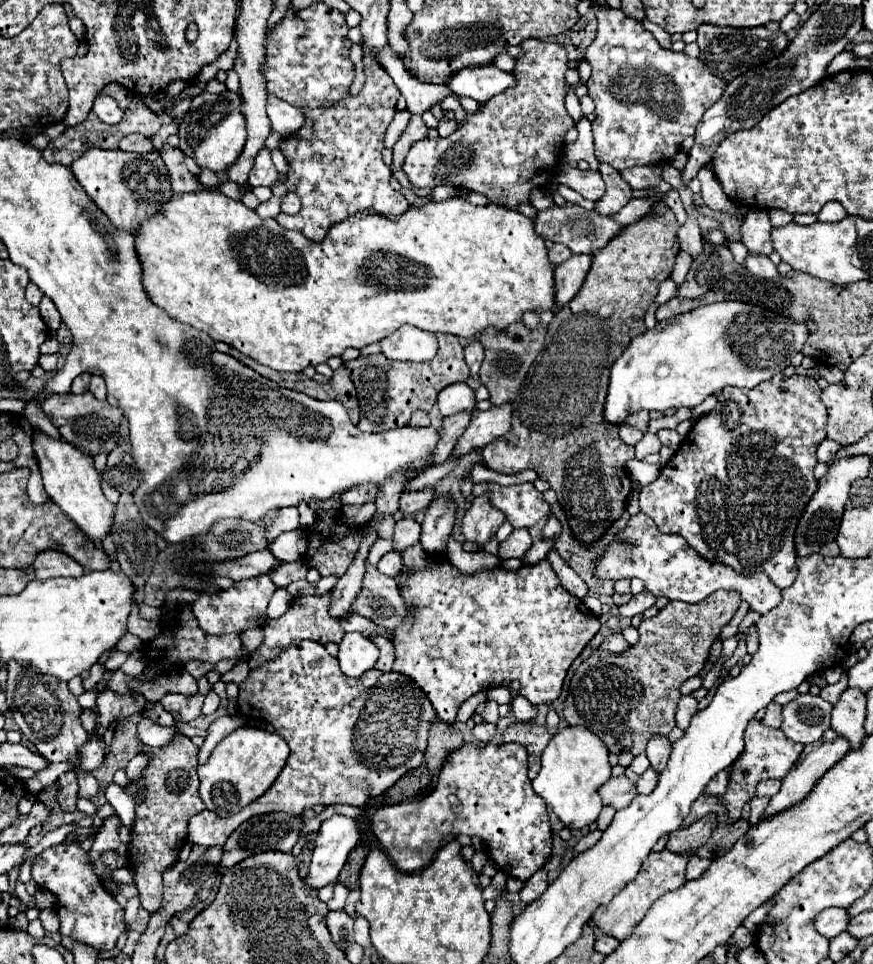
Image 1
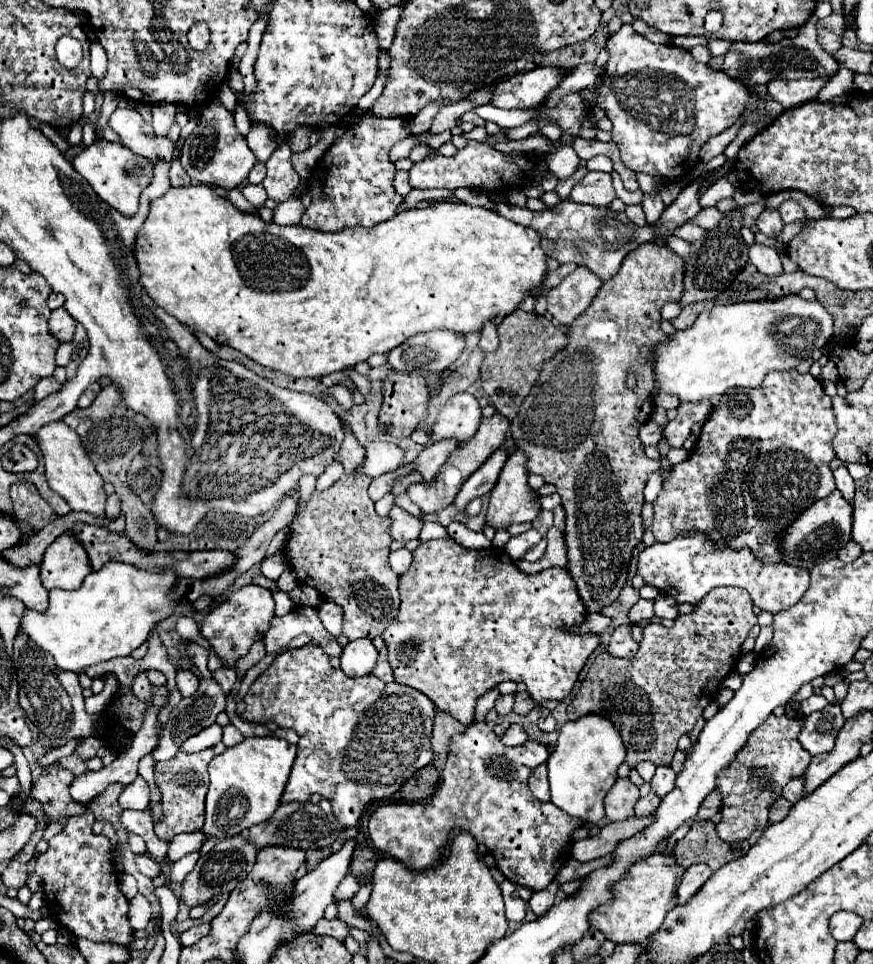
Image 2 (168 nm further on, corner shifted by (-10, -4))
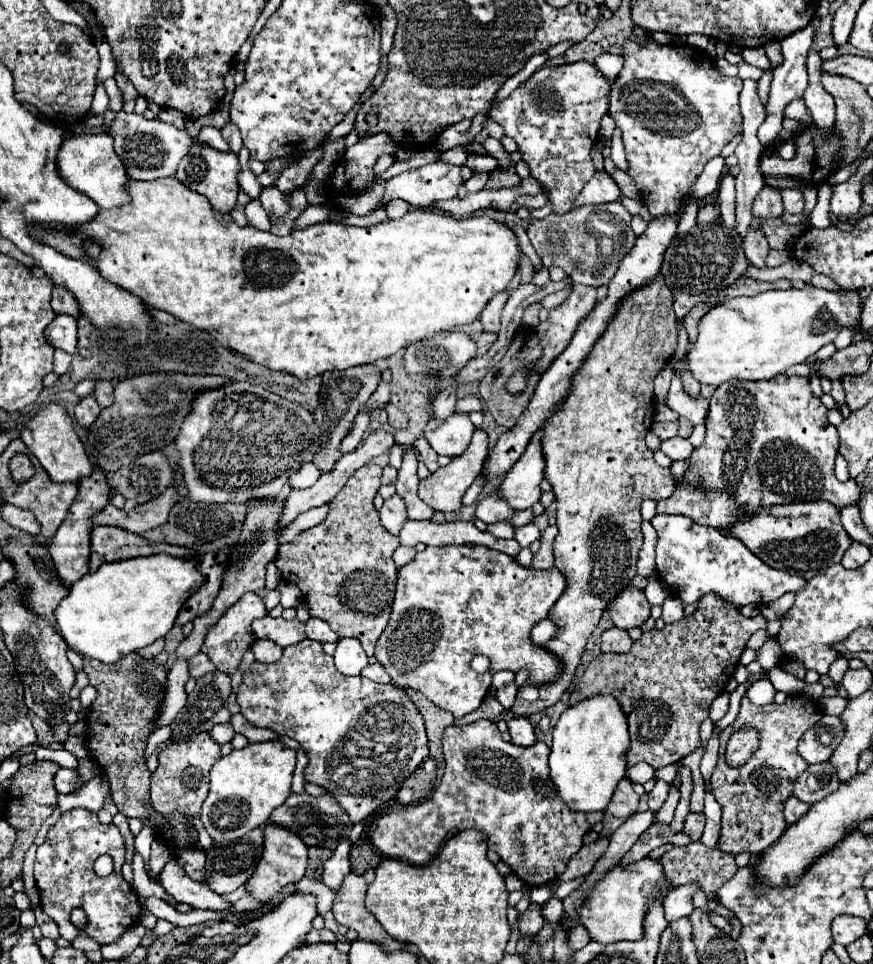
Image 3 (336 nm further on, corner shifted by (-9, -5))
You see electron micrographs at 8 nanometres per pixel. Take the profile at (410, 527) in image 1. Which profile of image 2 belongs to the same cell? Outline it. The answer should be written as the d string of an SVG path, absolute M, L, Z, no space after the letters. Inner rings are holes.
M393 505L393 509L389 511L389 519L391 519L391 537L393 539L411 541L411 539L419 537L421 519L411 517L407 511L403 511L397 505Z

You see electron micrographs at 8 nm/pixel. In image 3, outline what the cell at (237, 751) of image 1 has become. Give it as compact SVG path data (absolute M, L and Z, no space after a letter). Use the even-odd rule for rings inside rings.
M278 740L248 744L246 748L232 750L228 756L222 756L210 770L210 794L202 804L200 820L204 822L206 828L220 830L220 822L226 824L230 818L230 808L234 808L234 830L232 838L230 838L230 828L226 830L226 840L236 840L242 834L258 826L264 826L270 812L282 806L282 802L290 796L294 766L296 766L296 752ZM210 810L220 810L220 812L210 812ZM214 822L218 822L218 826Z

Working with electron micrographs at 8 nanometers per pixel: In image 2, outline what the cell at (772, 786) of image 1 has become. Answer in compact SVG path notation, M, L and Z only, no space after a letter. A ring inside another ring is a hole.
M797 777L797 779L789 781L789 783L785 785L785 789L783 789L783 797L789 799L791 803L797 803L803 795L805 795L805 793L803 793L803 777Z

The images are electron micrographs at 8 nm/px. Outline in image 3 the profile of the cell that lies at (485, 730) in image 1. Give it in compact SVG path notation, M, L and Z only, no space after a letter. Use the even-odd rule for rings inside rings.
M506 718L508 730L512 736L512 744L516 746L532 746L536 742L534 726L528 722L528 718Z

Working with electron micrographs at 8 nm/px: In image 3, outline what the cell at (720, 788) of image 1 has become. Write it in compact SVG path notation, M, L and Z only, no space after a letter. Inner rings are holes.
M690 812L690 814L686 816L686 822L684 822L684 832L686 832L692 840L698 840L698 838L702 836L704 824L706 824L704 812Z

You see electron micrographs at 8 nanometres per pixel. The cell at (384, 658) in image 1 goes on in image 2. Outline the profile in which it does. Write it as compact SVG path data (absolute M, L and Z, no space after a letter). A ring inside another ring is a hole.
M385 647L379 651L379 659L377 659L375 669L373 669L371 673L373 673L375 677L379 677L381 681L385 681L385 683L391 683L391 681L393 681L393 671L391 671L391 667L389 667L387 649L385 649Z

